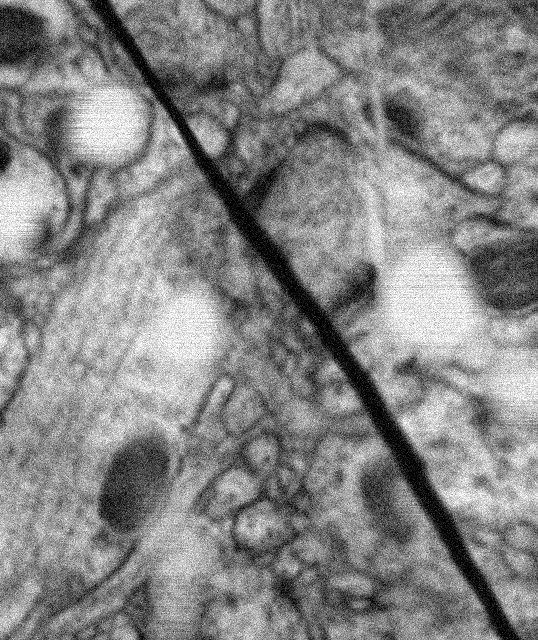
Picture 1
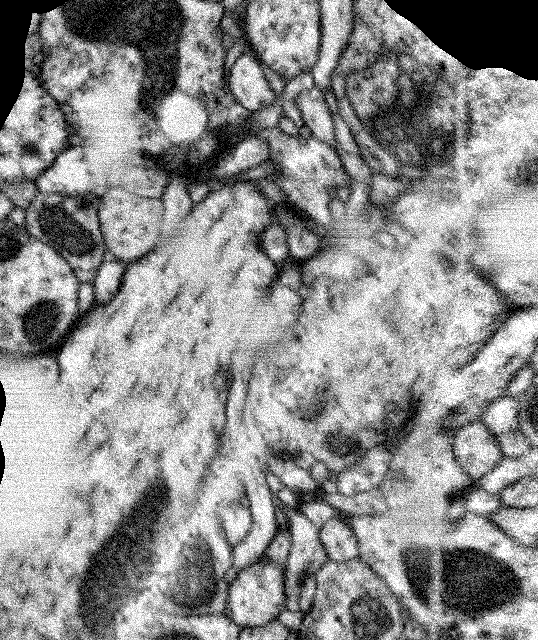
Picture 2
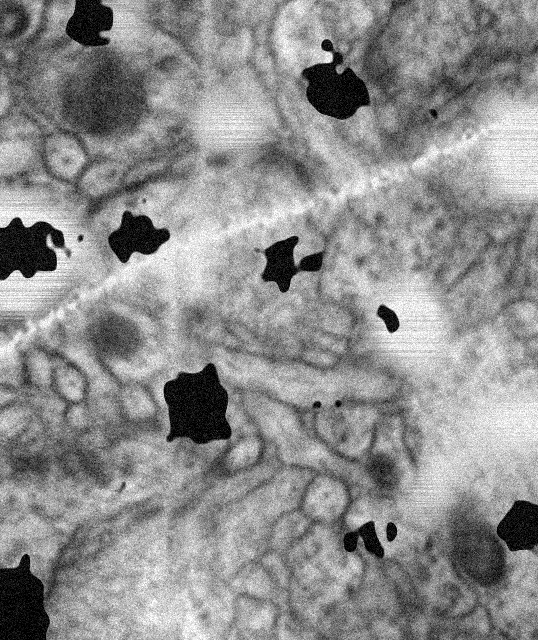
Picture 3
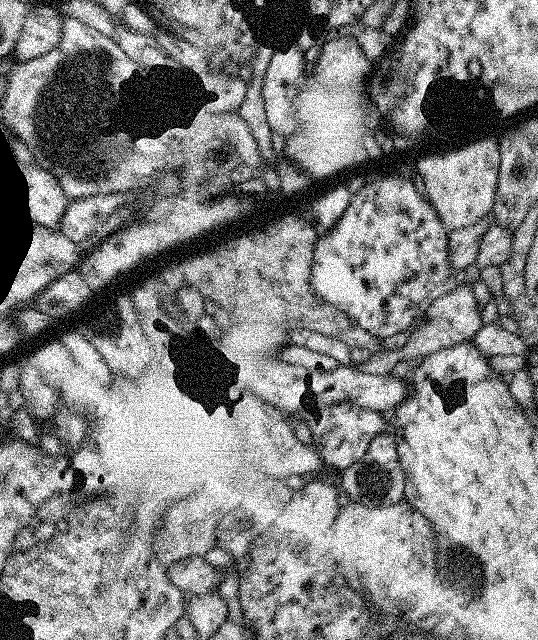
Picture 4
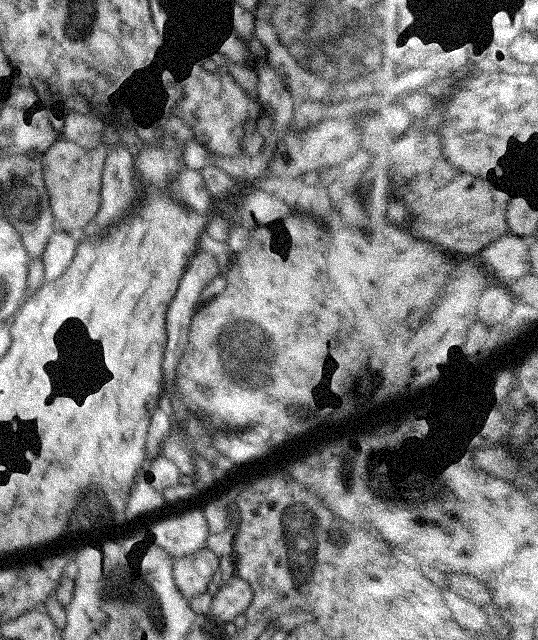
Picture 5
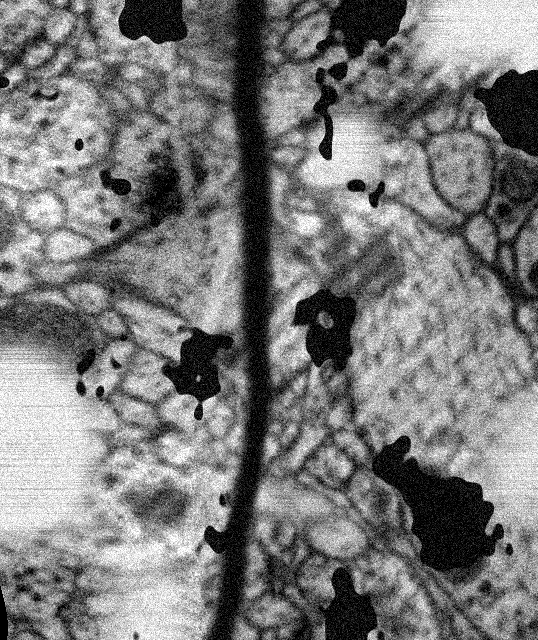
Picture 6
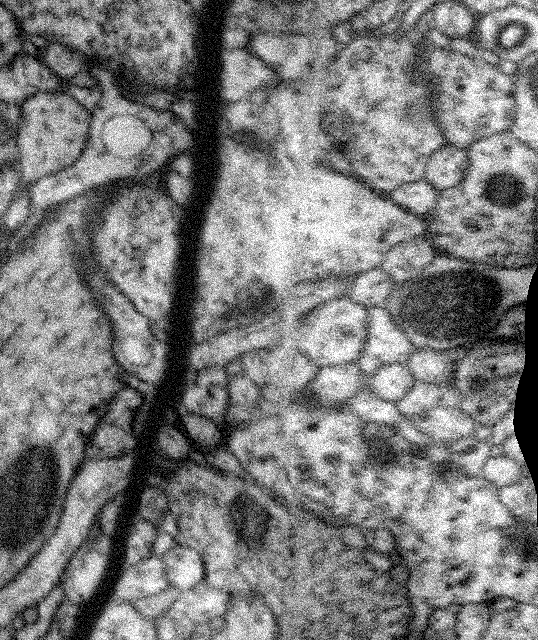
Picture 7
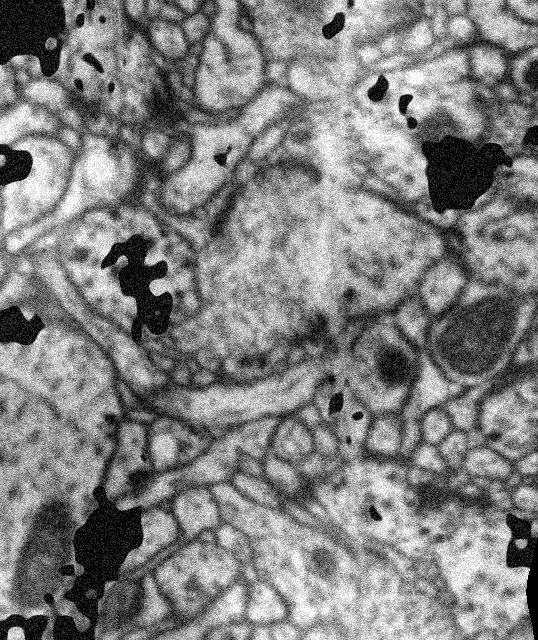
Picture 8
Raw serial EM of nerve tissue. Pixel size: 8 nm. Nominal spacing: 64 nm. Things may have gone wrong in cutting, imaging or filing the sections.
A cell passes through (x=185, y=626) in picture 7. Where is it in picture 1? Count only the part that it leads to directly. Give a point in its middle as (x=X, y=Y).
(x=346, y=584)

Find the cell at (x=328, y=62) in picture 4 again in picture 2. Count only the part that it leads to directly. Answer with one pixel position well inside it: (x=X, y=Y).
(x=246, y=81)

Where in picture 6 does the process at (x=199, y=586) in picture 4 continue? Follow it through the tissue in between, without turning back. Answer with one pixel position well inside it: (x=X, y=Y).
(x=269, y=612)

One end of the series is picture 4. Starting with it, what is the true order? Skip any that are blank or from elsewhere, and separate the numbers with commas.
4, 3, 8, 7, 1, 6, 5, 2

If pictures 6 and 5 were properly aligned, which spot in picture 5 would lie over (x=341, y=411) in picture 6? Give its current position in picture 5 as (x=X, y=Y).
(x=163, y=441)

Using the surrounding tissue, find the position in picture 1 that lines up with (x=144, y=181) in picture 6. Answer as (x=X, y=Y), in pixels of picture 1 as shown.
(x=416, y=116)

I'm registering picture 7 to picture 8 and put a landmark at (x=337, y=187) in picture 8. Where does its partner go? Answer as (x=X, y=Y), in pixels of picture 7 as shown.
(x=306, y=172)

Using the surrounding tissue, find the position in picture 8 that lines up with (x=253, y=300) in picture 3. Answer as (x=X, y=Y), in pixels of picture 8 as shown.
(x=270, y=311)

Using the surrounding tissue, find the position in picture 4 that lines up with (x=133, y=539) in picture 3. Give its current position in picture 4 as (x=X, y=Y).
(x=86, y=530)

